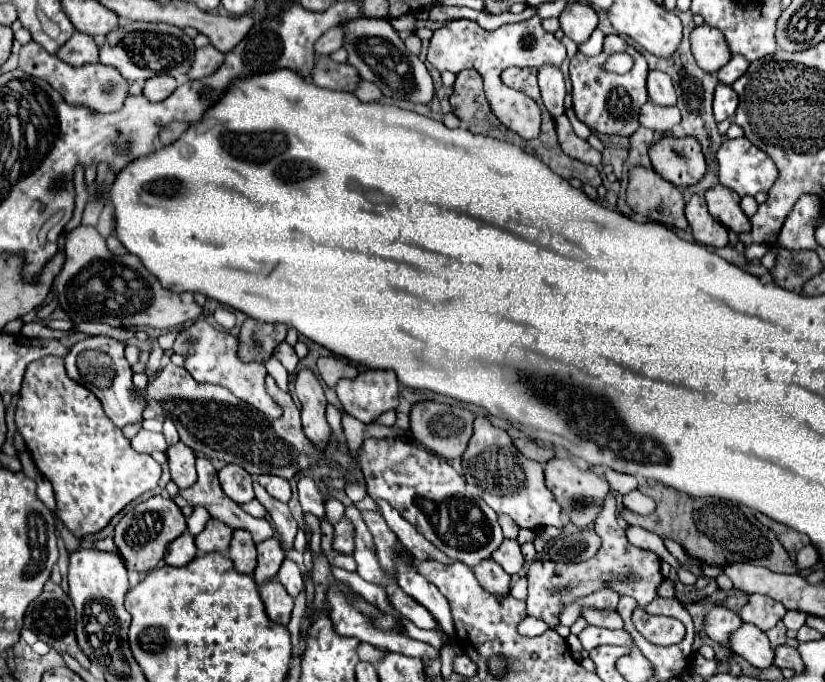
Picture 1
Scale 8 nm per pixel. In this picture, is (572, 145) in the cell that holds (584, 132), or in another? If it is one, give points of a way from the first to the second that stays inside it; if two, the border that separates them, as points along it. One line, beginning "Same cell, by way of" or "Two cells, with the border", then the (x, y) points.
Two cells, with the border (565, 114), (569, 118), (569, 121), (573, 126), (574, 132), (579, 137), (581, 137), (581, 139), (587, 140)

